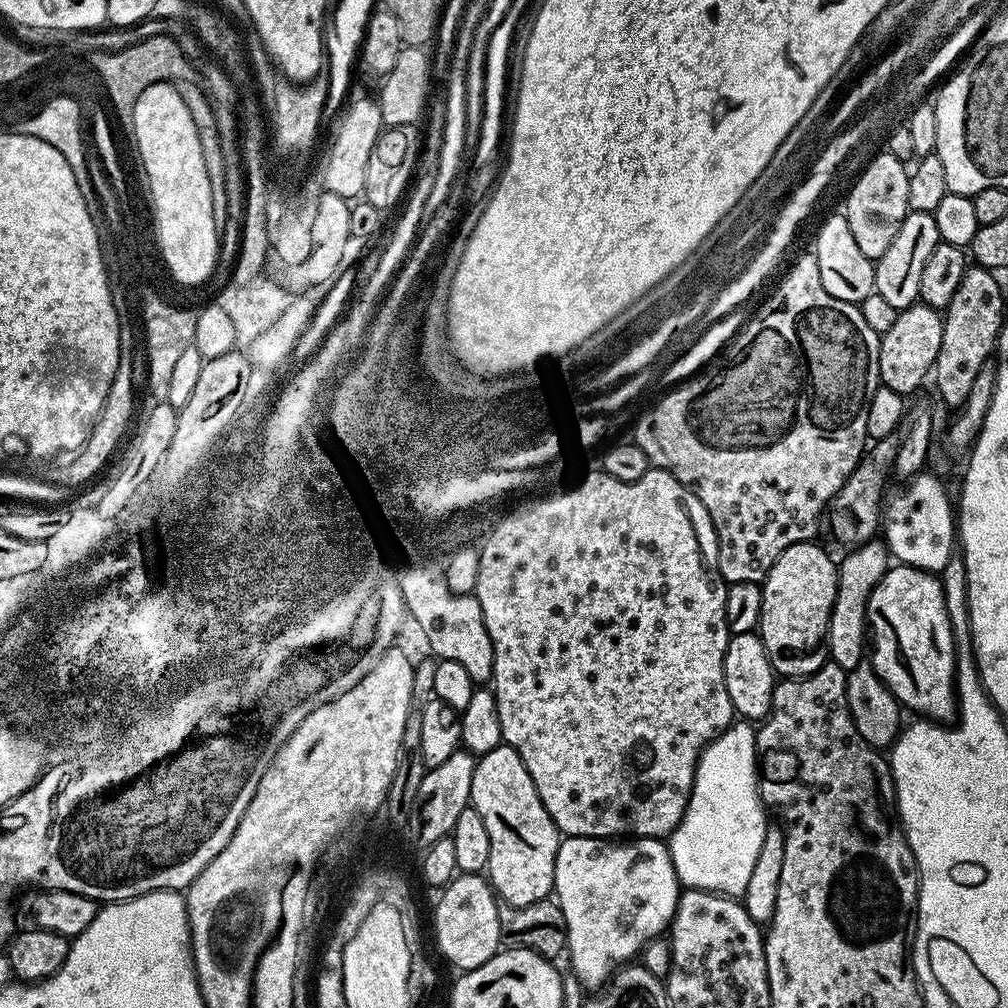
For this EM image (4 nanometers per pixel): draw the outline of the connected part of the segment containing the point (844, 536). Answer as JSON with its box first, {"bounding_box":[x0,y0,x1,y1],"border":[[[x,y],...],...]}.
{"bounding_box":[826,434,900,549],"border":[[[896,434],[875,441],[860,457],[860,465],[852,471],[842,490],[838,490],[838,494],[828,505],[826,528],[832,531],[832,536],[838,543],[845,544],[845,549],[857,548],[877,535],[882,524],[882,501],[886,496],[884,486],[888,482],[888,472],[890,476],[896,463],[899,445],[900,436]]]}

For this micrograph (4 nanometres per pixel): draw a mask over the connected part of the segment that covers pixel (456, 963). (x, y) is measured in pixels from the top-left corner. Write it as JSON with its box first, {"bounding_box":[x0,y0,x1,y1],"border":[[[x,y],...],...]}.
{"bounding_box":[436,874,502,970],"border":[[[460,874],[455,878],[448,881],[444,885],[442,891],[439,893],[440,901],[436,904],[436,944],[440,947],[440,952],[453,964],[454,967],[460,968],[456,970],[467,970],[469,968],[477,968],[482,966],[485,962],[492,957],[495,952],[501,951],[502,937],[500,935],[500,919],[498,918],[498,897],[489,881],[480,874]]]}

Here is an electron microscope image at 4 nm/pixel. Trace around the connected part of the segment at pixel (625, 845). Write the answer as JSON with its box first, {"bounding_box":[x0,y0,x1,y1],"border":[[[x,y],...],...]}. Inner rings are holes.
{"bounding_box":[554,836,682,990],"border":[[[564,836],[554,862],[554,896],[566,918],[568,931],[567,959],[572,959],[572,972],[588,990],[600,990],[613,972],[635,961],[644,944],[667,933],[680,901],[682,885],[676,877],[672,855],[663,839],[601,838],[599,836]]]}

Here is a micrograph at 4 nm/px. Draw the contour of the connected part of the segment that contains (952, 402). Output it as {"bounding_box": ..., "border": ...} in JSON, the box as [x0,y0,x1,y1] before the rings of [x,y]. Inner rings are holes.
{"bounding_box":[934,267,1006,410],"border":[[[965,267],[962,282],[958,282],[958,290],[954,290],[954,298],[950,298],[950,306],[943,313],[942,346],[938,350],[934,380],[936,376],[936,388],[952,410],[960,409],[970,398],[970,386],[974,386],[978,370],[993,359],[1000,328],[1006,323],[1004,292],[996,280],[999,280],[997,273],[989,269]]]}

